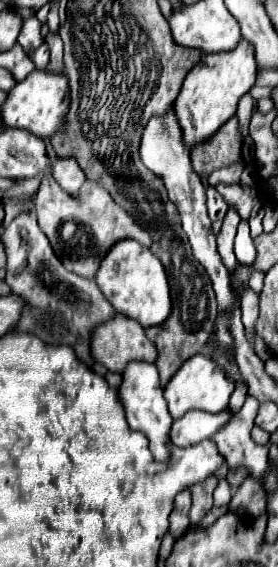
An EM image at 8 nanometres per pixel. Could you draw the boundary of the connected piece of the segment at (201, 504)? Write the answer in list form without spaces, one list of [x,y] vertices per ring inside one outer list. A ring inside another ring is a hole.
[[[215,476],[189,486],[189,492],[193,496],[193,506],[191,506],[189,518],[191,518],[193,524],[197,524],[205,516],[205,512],[213,506],[213,490],[215,488],[217,488],[217,478]]]

